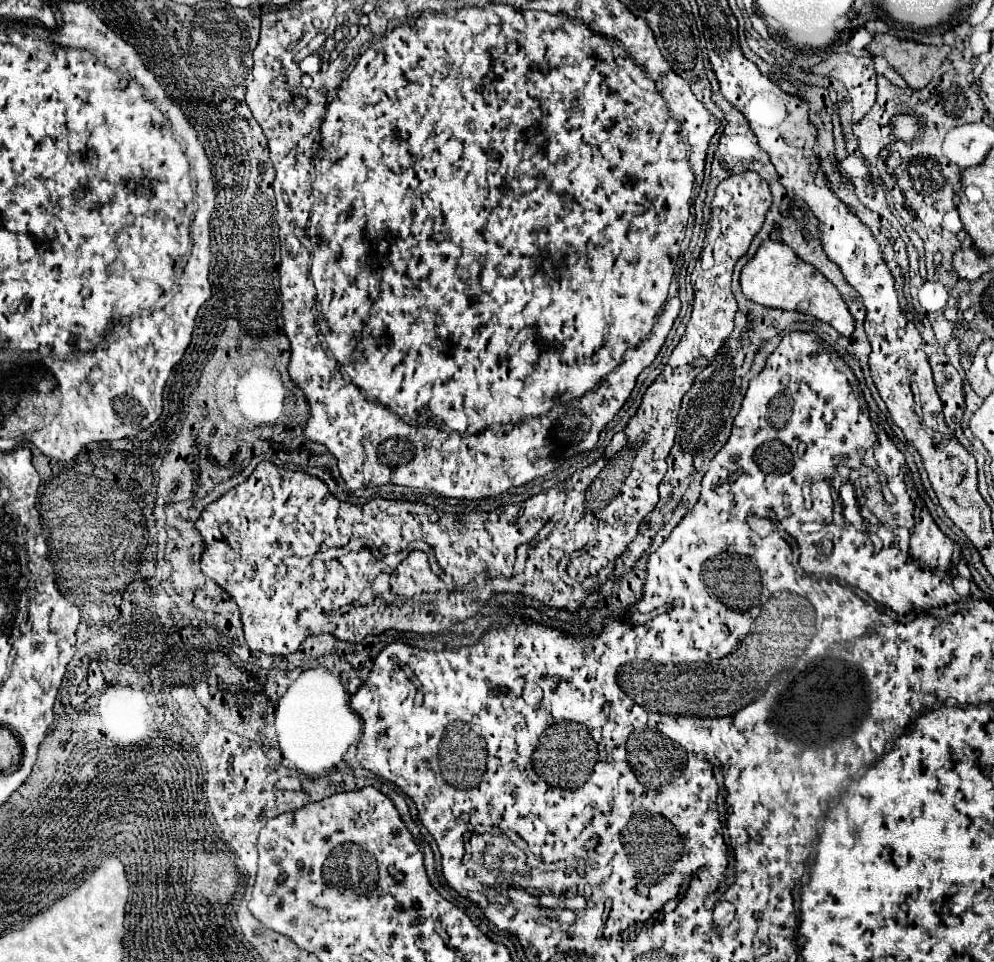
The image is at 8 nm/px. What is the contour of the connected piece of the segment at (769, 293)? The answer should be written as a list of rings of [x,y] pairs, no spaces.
[[[765,240],[759,246],[757,254],[741,270],[741,288],[743,294],[757,304],[809,314],[825,324],[831,324],[841,336],[851,336],[855,328],[853,316],[849,314],[839,290],[819,270],[795,256],[795,252],[783,242]]]

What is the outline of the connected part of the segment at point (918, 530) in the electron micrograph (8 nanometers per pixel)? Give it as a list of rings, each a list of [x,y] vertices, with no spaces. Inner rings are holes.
[[[923,507],[921,522],[915,524],[915,528],[911,530],[910,555],[915,560],[922,560],[930,569],[939,568],[948,571],[952,565],[951,556],[953,552],[959,552],[959,546],[951,538],[947,540],[945,538],[947,536],[937,528],[929,510]],[[943,540],[947,544],[945,548]]]

